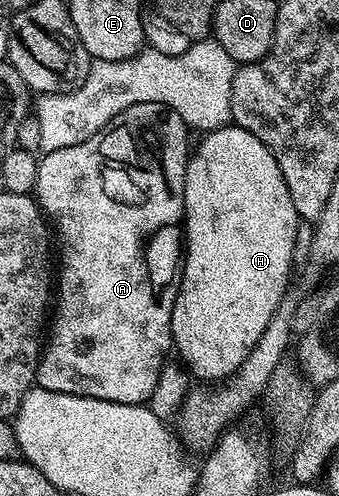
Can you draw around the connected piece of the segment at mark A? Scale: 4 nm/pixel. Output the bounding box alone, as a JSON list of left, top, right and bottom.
[33,103,189,404]

